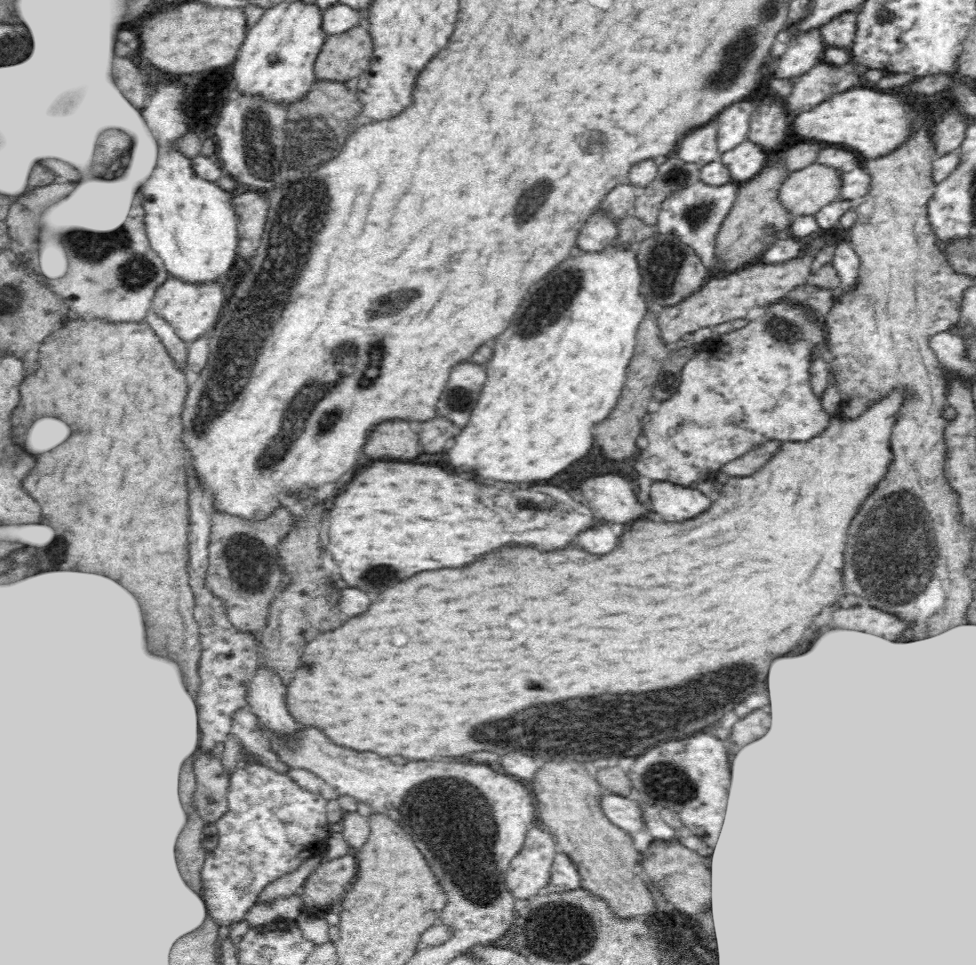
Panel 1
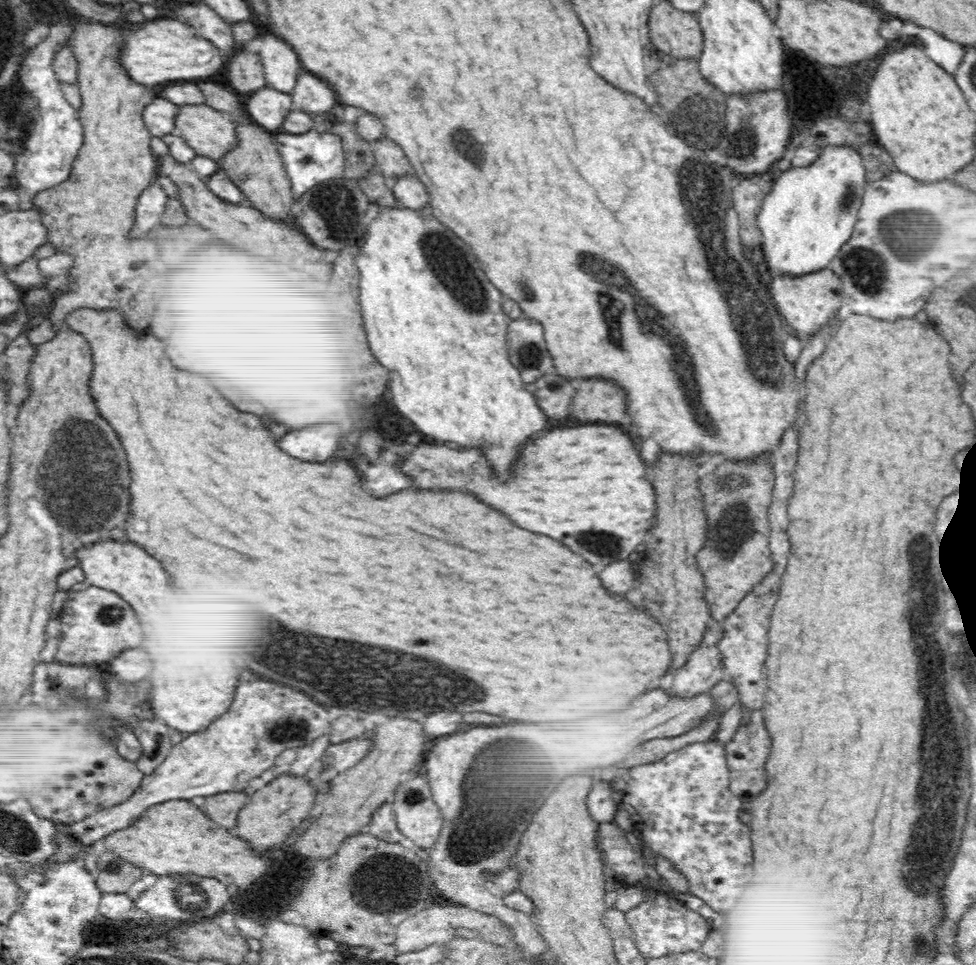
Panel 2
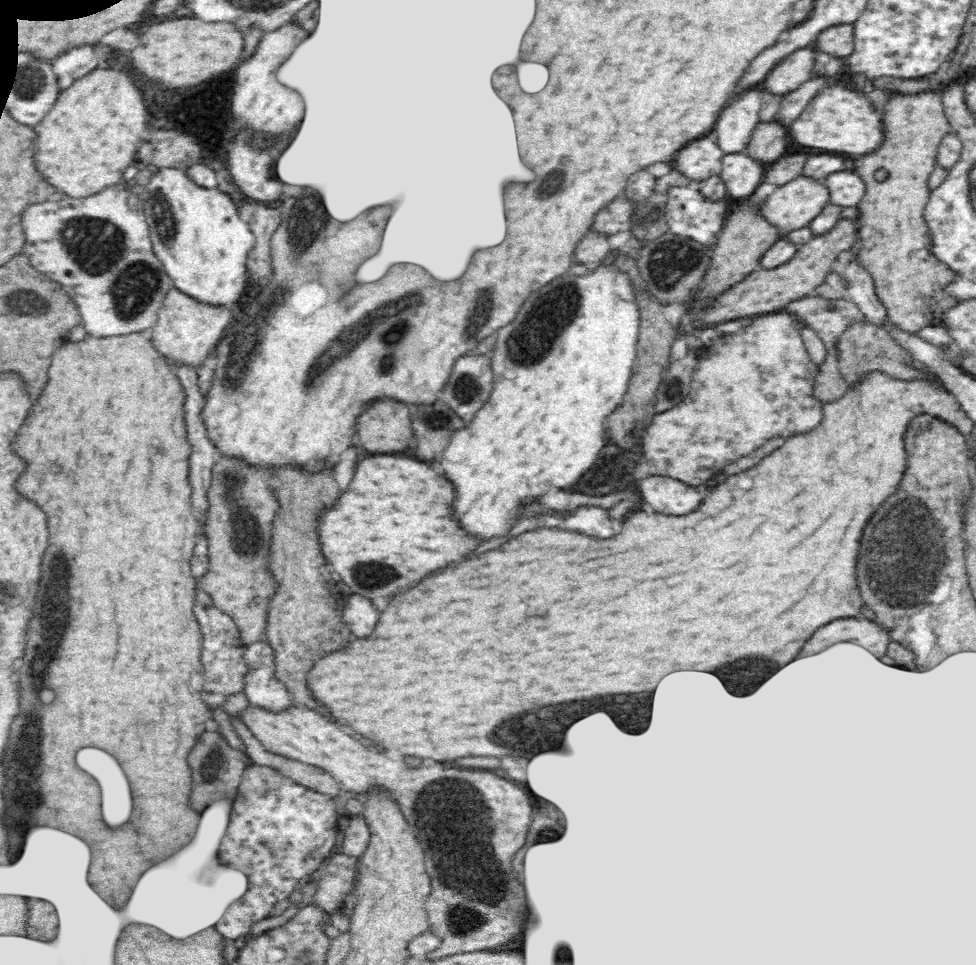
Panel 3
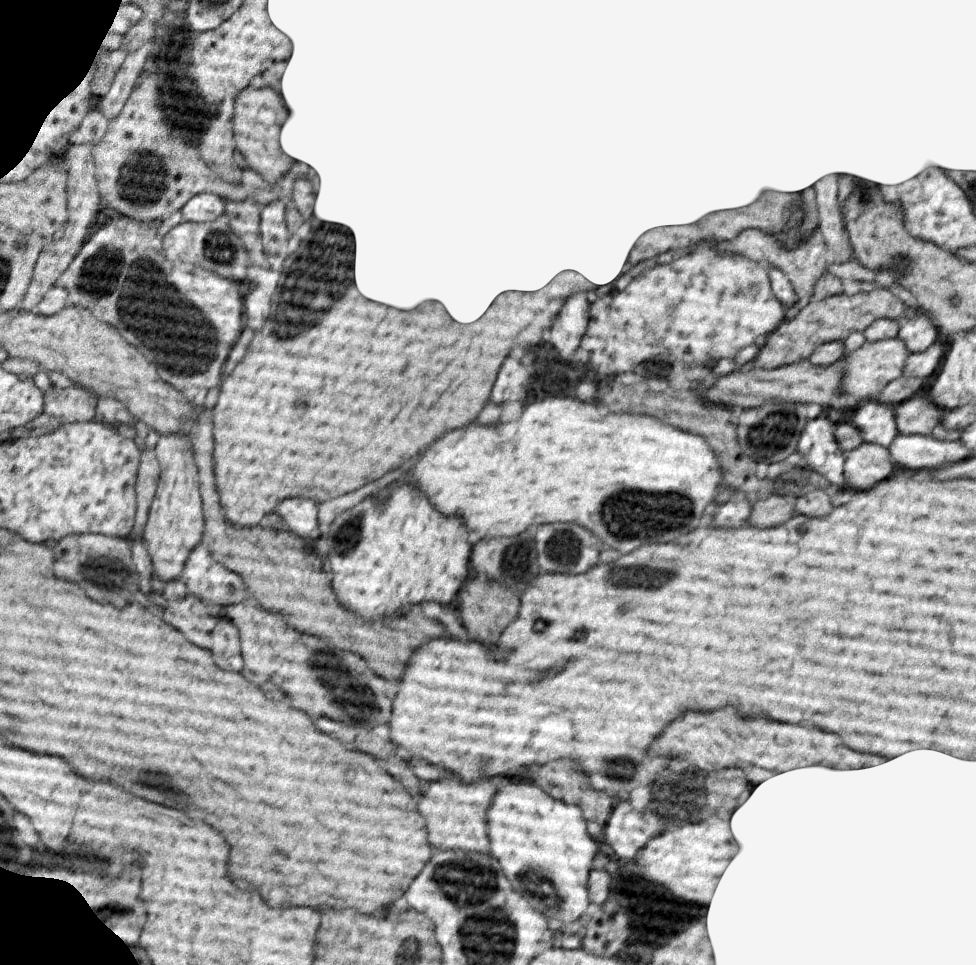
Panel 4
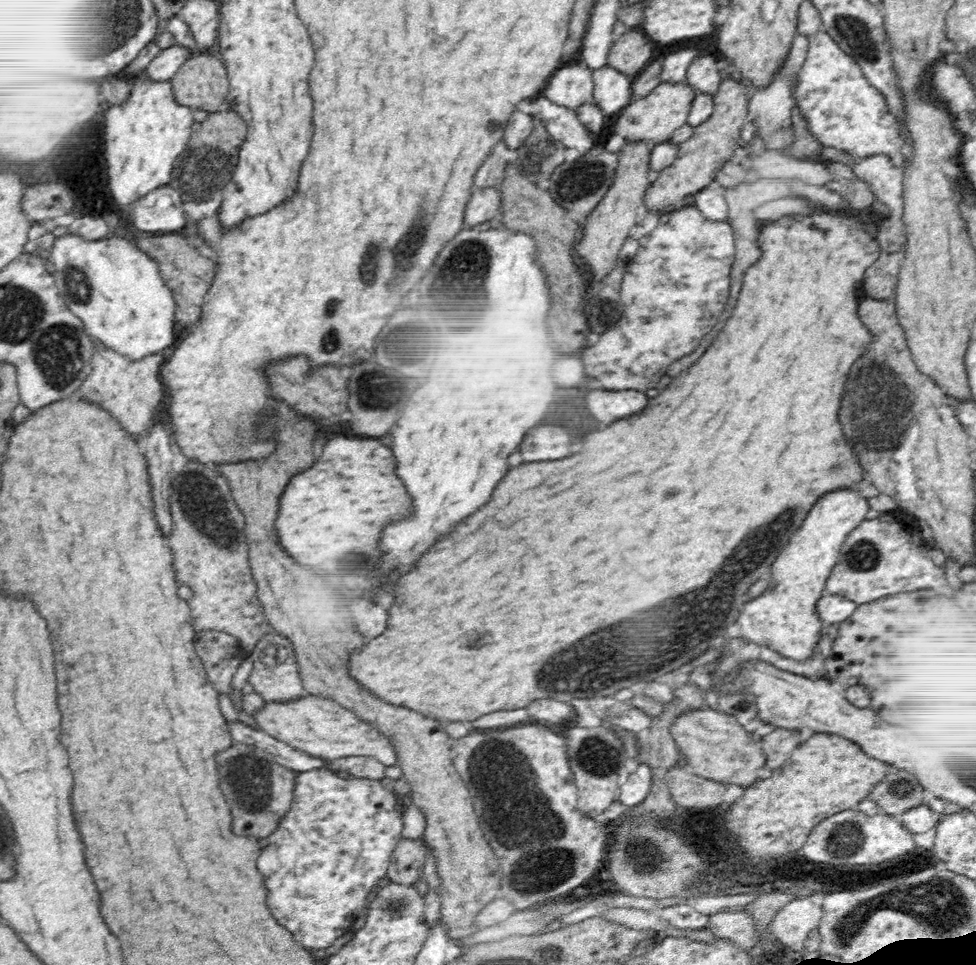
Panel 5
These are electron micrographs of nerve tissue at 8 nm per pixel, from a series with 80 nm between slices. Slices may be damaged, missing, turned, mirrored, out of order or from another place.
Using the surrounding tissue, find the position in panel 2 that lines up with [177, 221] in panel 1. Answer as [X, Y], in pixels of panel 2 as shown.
[828, 206]

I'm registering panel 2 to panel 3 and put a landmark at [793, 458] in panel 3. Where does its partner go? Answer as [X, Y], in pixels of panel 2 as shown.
[195, 392]

